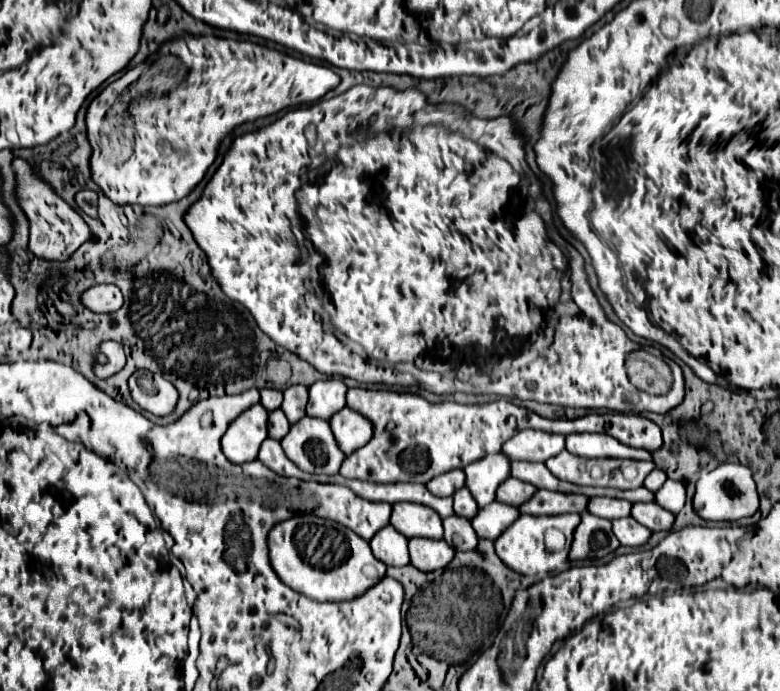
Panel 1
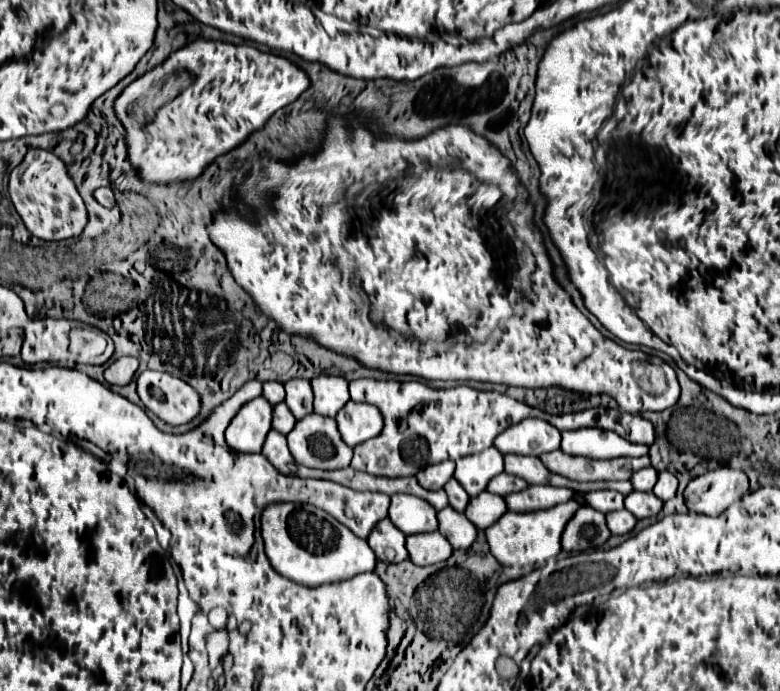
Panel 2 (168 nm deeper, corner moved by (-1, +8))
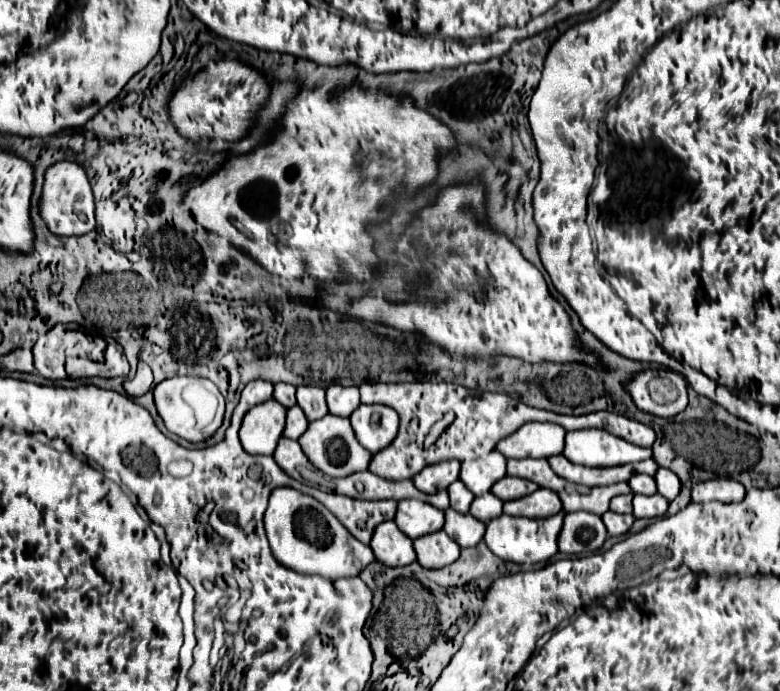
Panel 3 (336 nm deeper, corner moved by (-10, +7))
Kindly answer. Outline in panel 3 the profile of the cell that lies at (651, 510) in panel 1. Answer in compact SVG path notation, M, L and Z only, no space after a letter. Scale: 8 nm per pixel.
M635 494L633 496L633 516L635 518L661 518L665 516L667 508L669 508L669 502L661 494L653 494L653 496Z

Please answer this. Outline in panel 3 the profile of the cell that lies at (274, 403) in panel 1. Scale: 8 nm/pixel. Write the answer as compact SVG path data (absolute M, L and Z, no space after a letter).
M277 384L273 398L275 398L279 404L283 404L285 408L295 406L295 404L297 404L297 402L295 402L295 386L291 386L291 384Z

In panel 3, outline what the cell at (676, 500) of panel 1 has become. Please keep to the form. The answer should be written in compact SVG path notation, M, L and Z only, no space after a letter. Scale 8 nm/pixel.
M659 468L657 474L655 474L655 482L657 482L657 492L661 496L665 496L669 502L675 500L675 496L679 494L679 488L681 488L681 482L679 478L667 470L667 468Z

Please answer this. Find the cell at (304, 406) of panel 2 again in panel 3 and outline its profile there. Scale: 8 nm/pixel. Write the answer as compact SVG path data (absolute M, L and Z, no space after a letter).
M299 386L297 388L297 404L305 412L309 422L323 418L329 410L325 404L325 390L319 386Z

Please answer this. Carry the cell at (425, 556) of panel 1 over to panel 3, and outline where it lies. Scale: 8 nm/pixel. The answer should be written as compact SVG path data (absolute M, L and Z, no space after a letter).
M443 530L437 534L427 534L415 540L417 562L423 568L443 568L459 558L459 544L449 538Z

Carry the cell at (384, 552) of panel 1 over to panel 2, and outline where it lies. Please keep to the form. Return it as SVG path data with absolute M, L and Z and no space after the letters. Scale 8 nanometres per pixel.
M382 519L368 535L368 545L372 547L376 557L386 563L400 563L408 559L404 541L406 535L400 529L396 529L394 523L390 523L390 519Z

